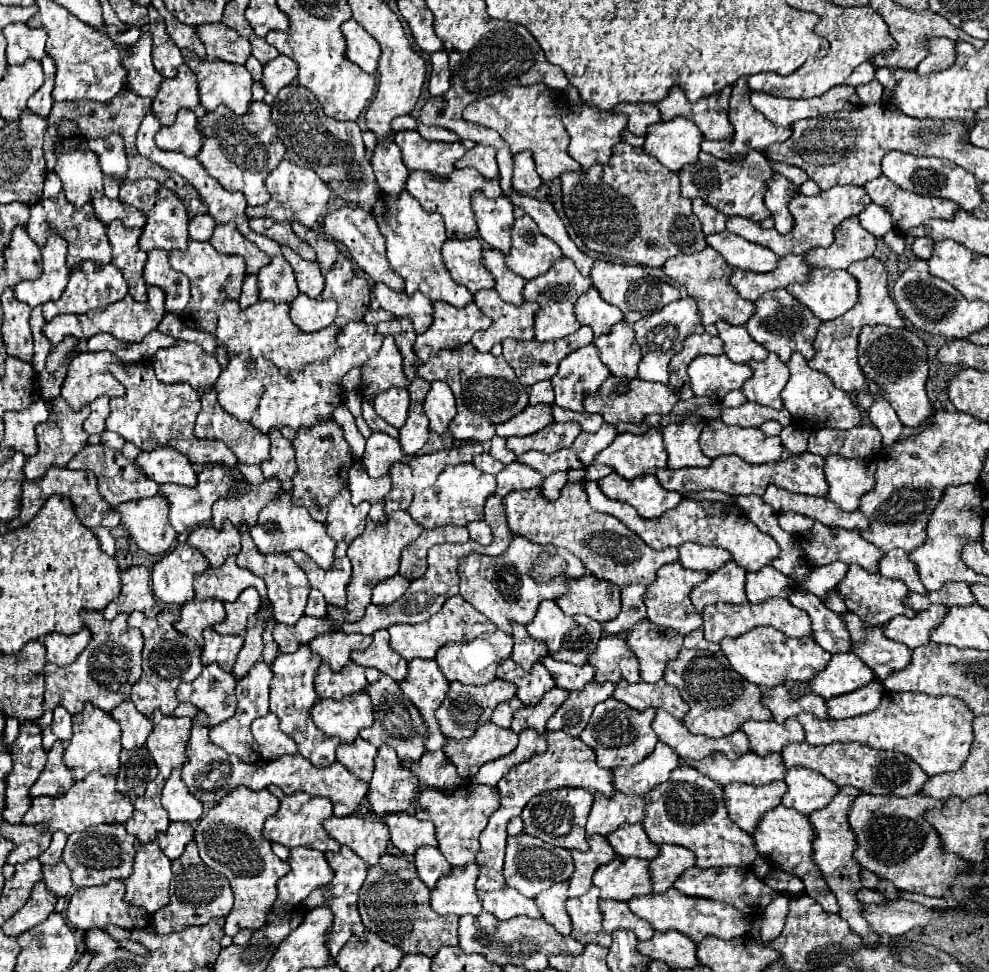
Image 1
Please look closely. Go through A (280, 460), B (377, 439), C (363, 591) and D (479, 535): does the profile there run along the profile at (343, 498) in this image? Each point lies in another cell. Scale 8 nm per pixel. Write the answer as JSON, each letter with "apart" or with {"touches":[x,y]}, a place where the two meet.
{"A":"apart","B":"apart","C":{"touches":[363,531]},"D":"apart"}

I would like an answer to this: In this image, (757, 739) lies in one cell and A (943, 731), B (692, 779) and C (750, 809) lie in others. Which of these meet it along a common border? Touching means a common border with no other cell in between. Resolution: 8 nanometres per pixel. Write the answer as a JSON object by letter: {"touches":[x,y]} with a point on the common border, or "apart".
{"A":{"touches":[802,727]},"B":"apart","C":"apart"}

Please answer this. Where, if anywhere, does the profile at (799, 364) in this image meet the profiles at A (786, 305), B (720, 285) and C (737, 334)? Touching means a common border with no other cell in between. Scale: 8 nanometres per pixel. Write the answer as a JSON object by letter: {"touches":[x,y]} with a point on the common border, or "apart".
{"A":{"touches":[800,353]},"B":"apart","C":"apart"}

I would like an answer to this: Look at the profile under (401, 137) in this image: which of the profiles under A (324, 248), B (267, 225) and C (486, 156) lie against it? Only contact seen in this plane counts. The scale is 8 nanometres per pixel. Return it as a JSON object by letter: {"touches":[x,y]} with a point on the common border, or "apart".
{"A":"apart","B":"apart","C":{"touches":[459,158]}}

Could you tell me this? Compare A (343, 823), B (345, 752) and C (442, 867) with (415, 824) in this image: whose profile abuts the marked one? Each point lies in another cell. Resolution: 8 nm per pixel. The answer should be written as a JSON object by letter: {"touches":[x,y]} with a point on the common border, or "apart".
{"A":{"touches":[387,828]},"B":"apart","C":{"touches":[422,846]}}

